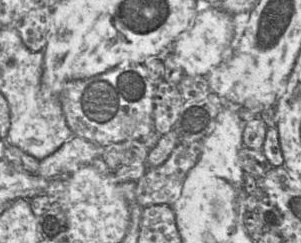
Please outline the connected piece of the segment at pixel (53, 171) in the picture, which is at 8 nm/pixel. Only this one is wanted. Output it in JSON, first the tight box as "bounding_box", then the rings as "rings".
{"bounding_box":[37,136,102,179],"rings":[[[72,136],[56,152],[39,163],[37,176],[44,179],[68,179],[80,167],[100,160],[102,147]]]}

